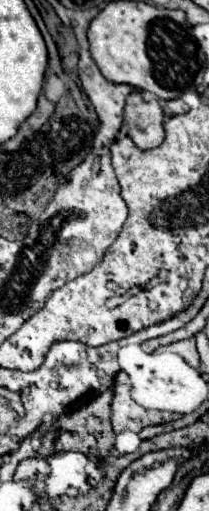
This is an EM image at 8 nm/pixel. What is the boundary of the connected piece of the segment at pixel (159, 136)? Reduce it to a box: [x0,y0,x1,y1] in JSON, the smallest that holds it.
[125,91,165,149]

